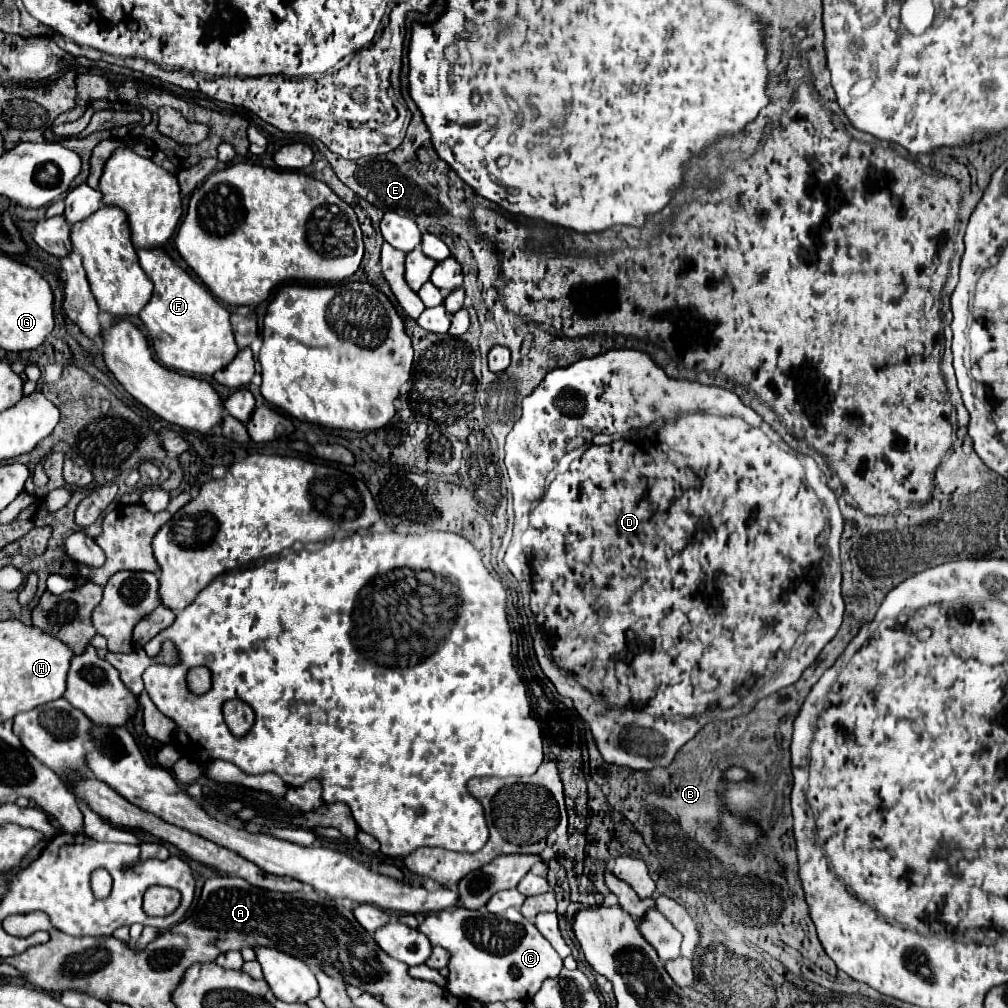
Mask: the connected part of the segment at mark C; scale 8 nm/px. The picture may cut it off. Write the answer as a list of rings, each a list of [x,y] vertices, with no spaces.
[[[456,907],[450,911],[440,911],[436,915],[426,915],[418,927],[432,945],[440,945],[452,953],[448,969],[446,989],[462,999],[476,999],[484,1003],[492,1001],[530,1001],[540,989],[542,981],[548,977],[558,977],[562,971],[562,959],[548,943],[548,939],[526,921],[518,909],[508,909],[502,913],[502,923],[498,915],[472,911],[466,907]]]

